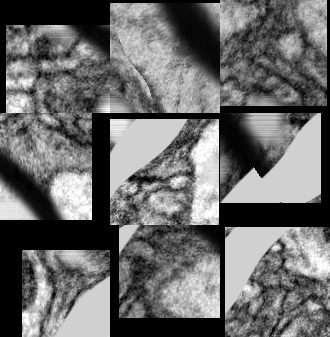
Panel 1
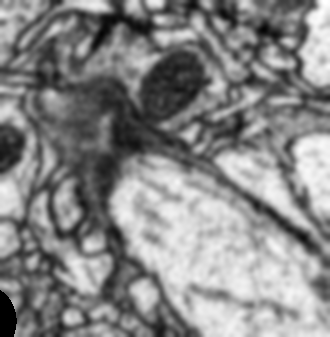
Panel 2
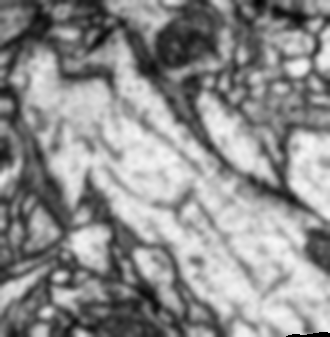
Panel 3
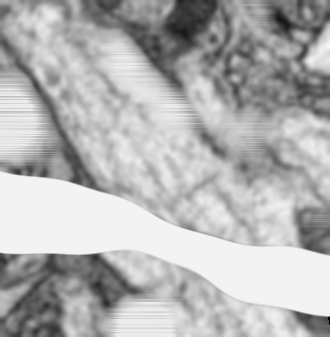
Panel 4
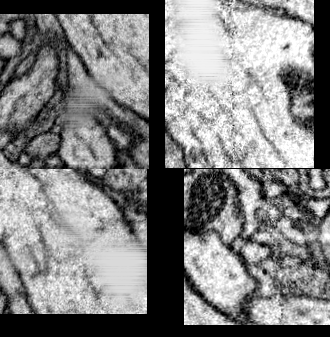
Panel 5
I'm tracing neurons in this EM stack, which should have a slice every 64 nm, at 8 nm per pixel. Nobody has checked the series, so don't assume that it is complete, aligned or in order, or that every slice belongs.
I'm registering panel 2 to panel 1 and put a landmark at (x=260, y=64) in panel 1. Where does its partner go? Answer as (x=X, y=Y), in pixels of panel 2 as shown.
(x=122, y=309)

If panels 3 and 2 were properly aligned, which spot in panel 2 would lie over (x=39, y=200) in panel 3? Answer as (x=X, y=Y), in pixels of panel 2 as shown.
(x=58, y=186)

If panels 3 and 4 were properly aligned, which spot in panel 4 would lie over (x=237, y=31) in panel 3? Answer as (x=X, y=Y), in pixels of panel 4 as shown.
(x=229, y=18)

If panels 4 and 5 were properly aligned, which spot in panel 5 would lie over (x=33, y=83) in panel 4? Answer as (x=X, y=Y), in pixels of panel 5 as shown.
(x=6, y=253)

